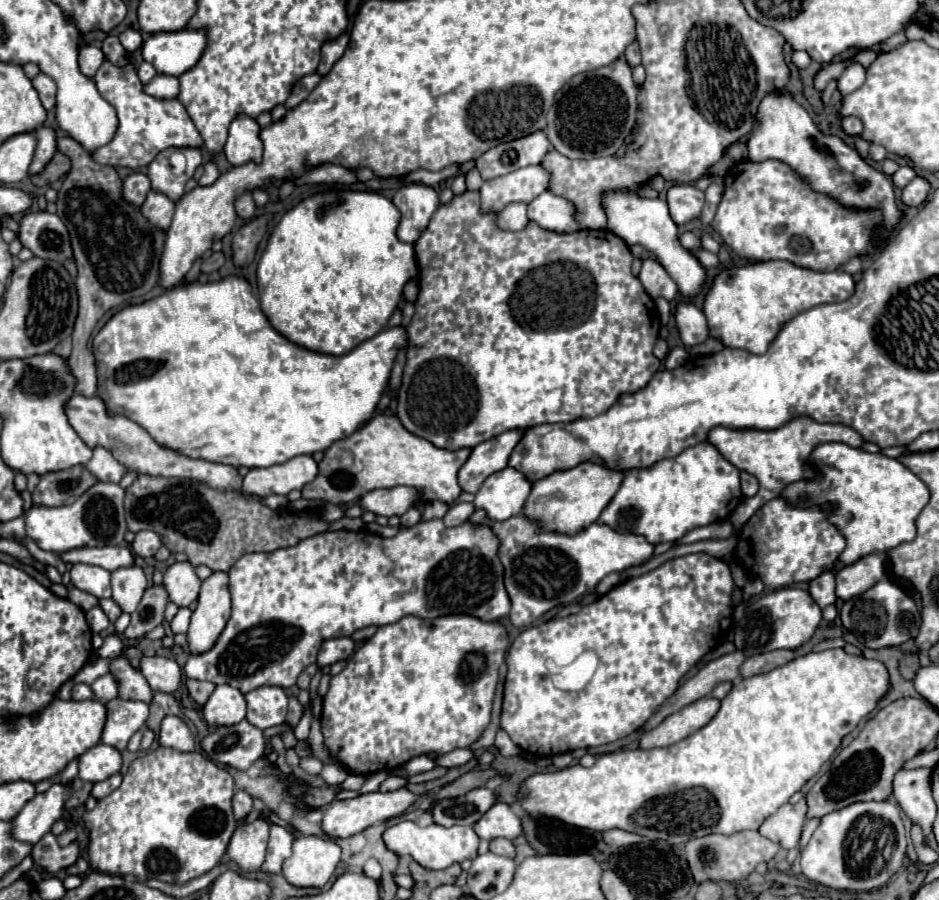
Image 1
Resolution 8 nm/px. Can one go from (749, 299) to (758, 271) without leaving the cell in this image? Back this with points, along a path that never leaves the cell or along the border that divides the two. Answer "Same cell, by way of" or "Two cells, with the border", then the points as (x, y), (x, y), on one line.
Same cell, by way of (747, 290)

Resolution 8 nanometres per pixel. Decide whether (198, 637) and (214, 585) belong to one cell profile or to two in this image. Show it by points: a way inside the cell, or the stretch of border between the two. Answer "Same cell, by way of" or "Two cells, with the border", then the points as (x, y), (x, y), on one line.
Same cell, by way of (199, 611)

